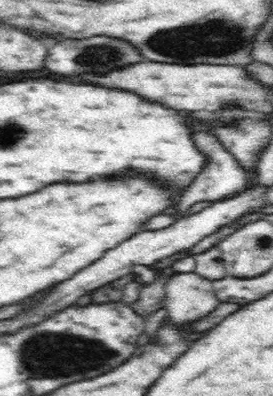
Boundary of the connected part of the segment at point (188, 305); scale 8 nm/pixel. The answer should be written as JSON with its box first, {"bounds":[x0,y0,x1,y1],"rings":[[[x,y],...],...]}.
{"bounds":[164,272,219,325],"rings":[[[196,272],[170,274],[164,284],[164,293],[164,309],[176,325],[200,321],[219,305],[213,282]]]}

